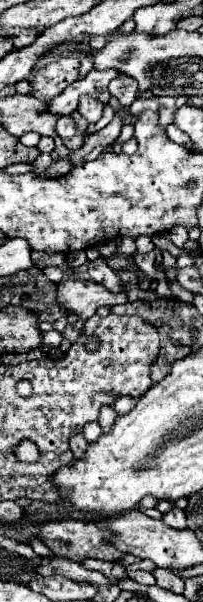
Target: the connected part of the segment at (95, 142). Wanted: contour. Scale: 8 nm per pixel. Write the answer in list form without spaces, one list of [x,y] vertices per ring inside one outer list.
[[[122,108],[104,130],[96,132],[96,134],[88,134],[86,142],[84,142],[84,148],[70,154],[70,160],[74,162],[74,166],[78,166],[82,162],[88,162],[88,160],[96,160],[102,154],[102,150],[120,136],[120,128],[122,128],[122,120],[120,118],[124,114],[128,114],[128,112],[130,112],[130,108]]]

